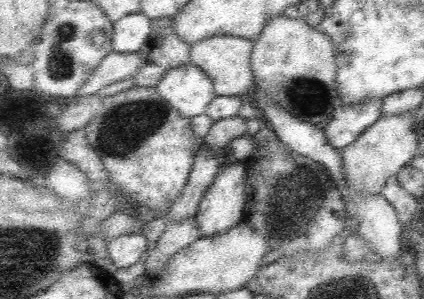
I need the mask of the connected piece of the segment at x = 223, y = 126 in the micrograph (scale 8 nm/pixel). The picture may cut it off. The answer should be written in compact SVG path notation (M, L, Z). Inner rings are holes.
M234 116L215 121L208 133L201 139L201 145L209 149L224 149L236 138L242 137L247 133L247 123L245 119Z

